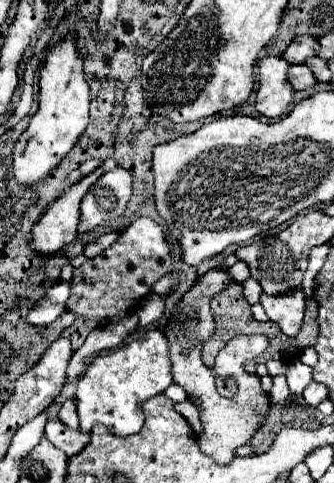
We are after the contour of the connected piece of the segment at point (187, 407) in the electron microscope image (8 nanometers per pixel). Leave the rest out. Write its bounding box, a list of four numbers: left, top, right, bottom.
[175,400,201,436]

